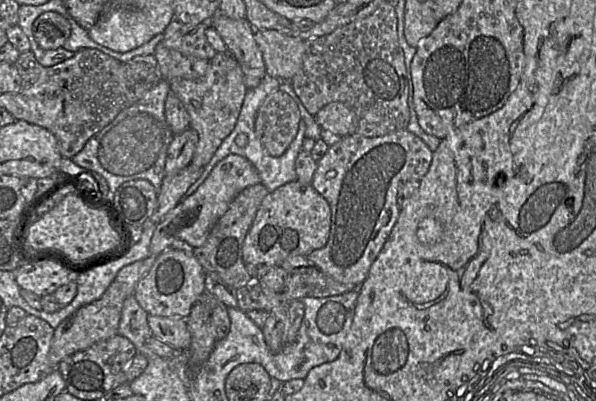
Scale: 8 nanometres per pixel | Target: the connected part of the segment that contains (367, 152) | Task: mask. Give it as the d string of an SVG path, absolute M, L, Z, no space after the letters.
M404 129L395 131L379 137L365 137L360 135L350 135L342 137L341 140L330 146L324 157L317 162L317 169L314 173L311 186L328 202L331 209L331 229L327 244L321 249L314 250L305 257L314 264L322 273L332 277L336 281L345 284L359 286L369 273L370 267L383 249L394 225L400 214L400 202L398 192L400 188L410 180L420 180L428 172L433 157L433 151L417 135Z

